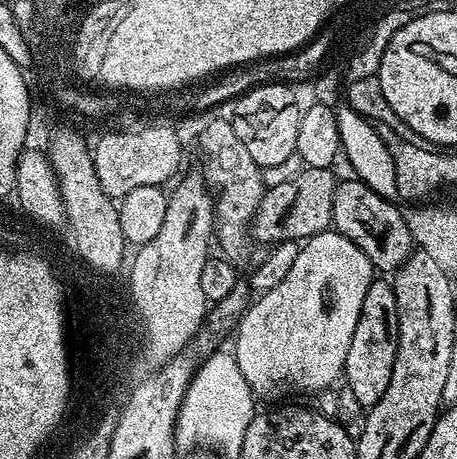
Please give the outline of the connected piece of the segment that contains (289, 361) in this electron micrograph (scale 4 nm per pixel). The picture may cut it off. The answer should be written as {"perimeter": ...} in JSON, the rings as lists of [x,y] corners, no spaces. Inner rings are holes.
{"perimeter":[[[336,230],[321,231],[319,235],[314,235],[310,239],[305,240],[299,246],[295,253],[295,260],[288,269],[288,273],[284,278],[280,279],[274,287],[263,290],[257,298],[247,307],[241,319],[236,324],[236,332],[238,336],[234,339],[234,348],[232,354],[236,365],[240,369],[240,373],[244,373],[244,381],[248,381],[250,392],[259,400],[262,399],[278,399],[281,395],[286,395],[289,391],[318,391],[325,392],[330,389],[334,382],[341,380],[344,375],[346,365],[346,354],[348,353],[348,345],[352,339],[352,329],[356,329],[356,321],[360,315],[360,305],[364,305],[364,293],[368,293],[368,285],[374,282],[376,278],[376,268],[370,264],[368,257],[359,247],[352,245],[352,241],[348,241],[348,237],[344,237]]]}

